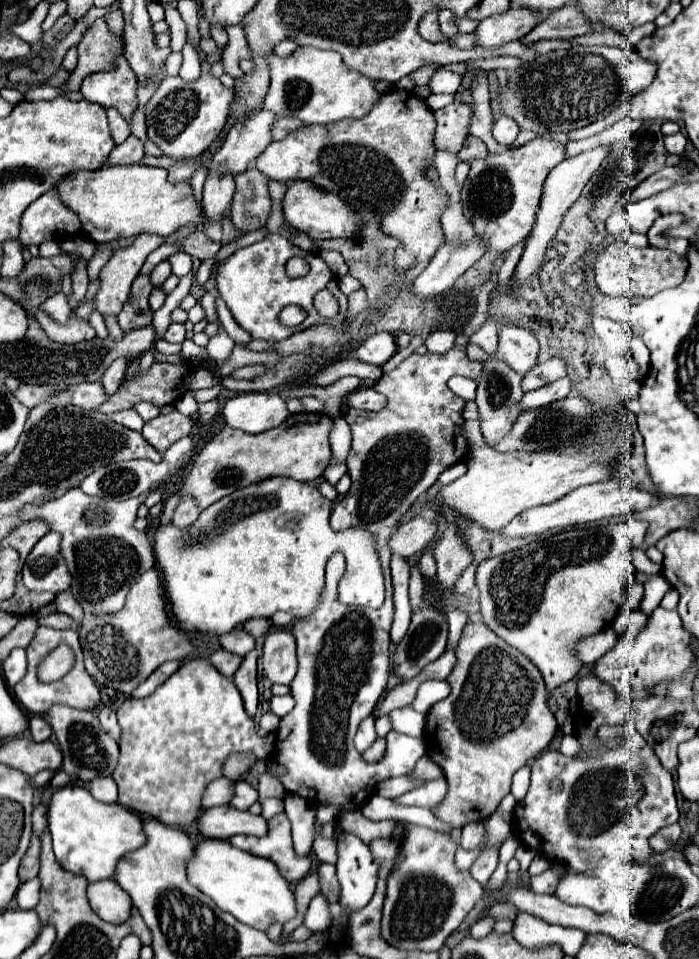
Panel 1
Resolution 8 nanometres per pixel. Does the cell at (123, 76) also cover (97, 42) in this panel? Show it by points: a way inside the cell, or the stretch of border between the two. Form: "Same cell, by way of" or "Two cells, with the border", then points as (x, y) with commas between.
Two cells, with the border (80, 91), (81, 83), (87, 75), (92, 75), (93, 73), (98, 73), (99, 71), (112, 70), (112, 68), (115, 68), (115, 59), (122, 54)

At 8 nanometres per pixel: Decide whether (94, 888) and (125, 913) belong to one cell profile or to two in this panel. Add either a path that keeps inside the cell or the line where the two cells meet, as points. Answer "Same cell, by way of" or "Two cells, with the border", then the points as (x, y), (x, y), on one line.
Same cell, by way of (107, 904)

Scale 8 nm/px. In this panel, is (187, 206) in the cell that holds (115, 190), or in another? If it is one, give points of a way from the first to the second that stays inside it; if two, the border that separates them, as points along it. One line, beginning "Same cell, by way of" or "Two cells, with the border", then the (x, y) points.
Same cell, by way of (161, 201), (165, 206)

